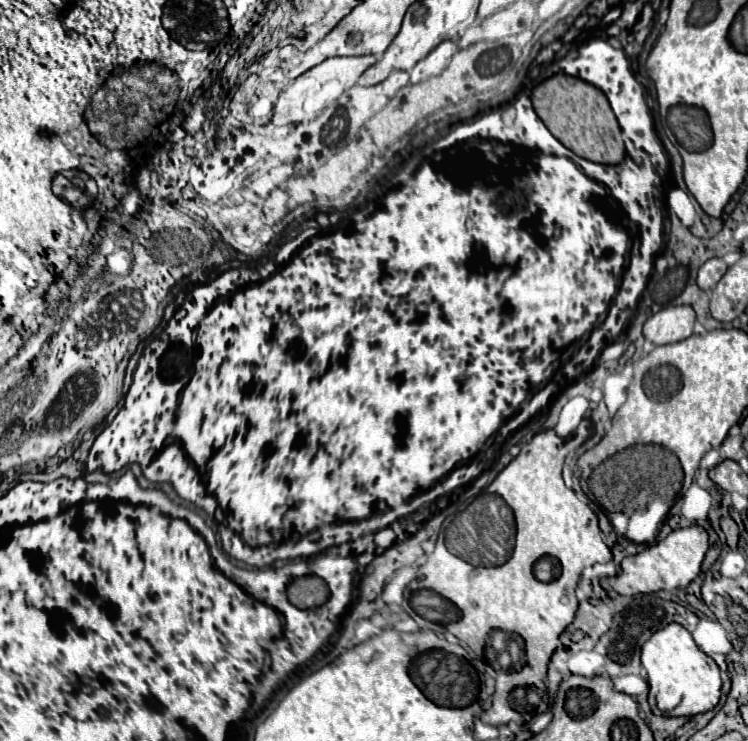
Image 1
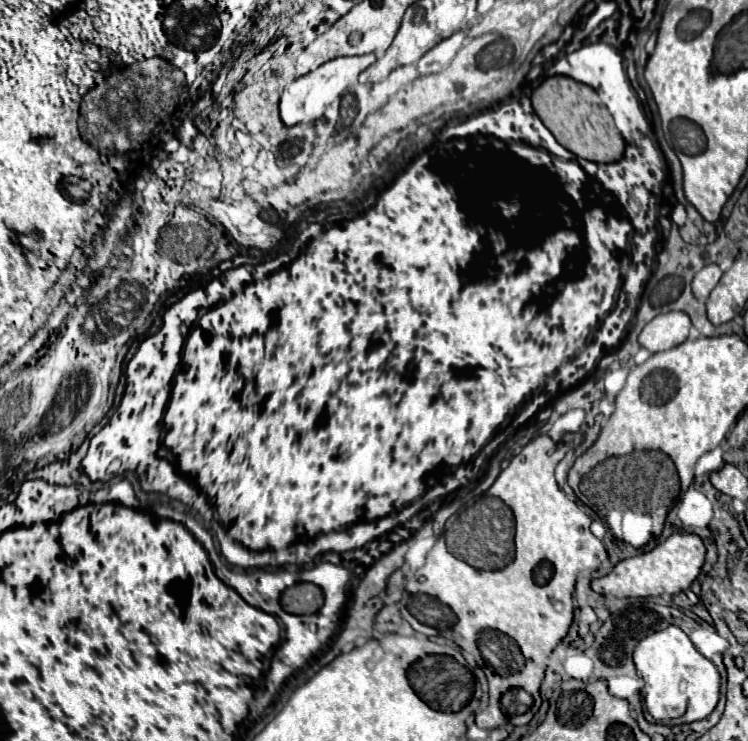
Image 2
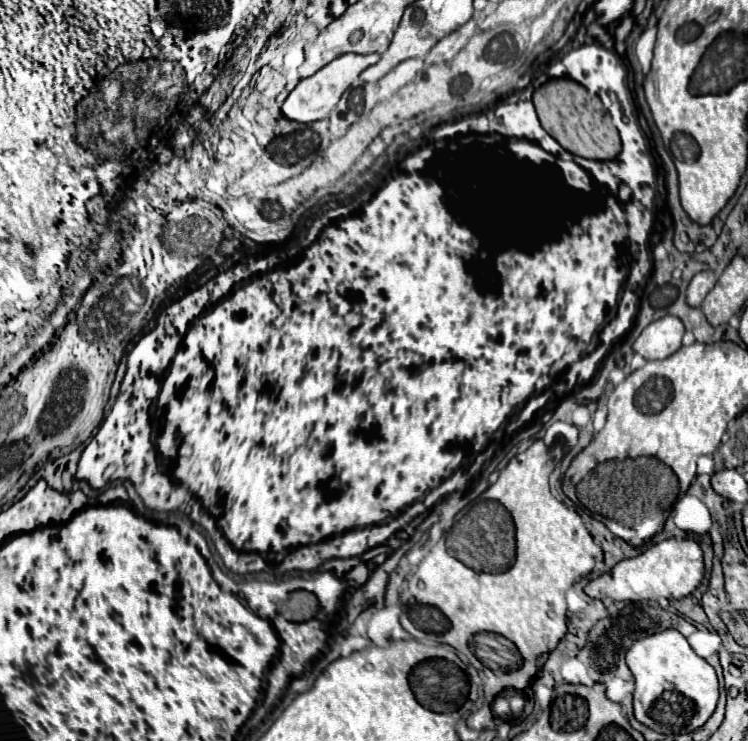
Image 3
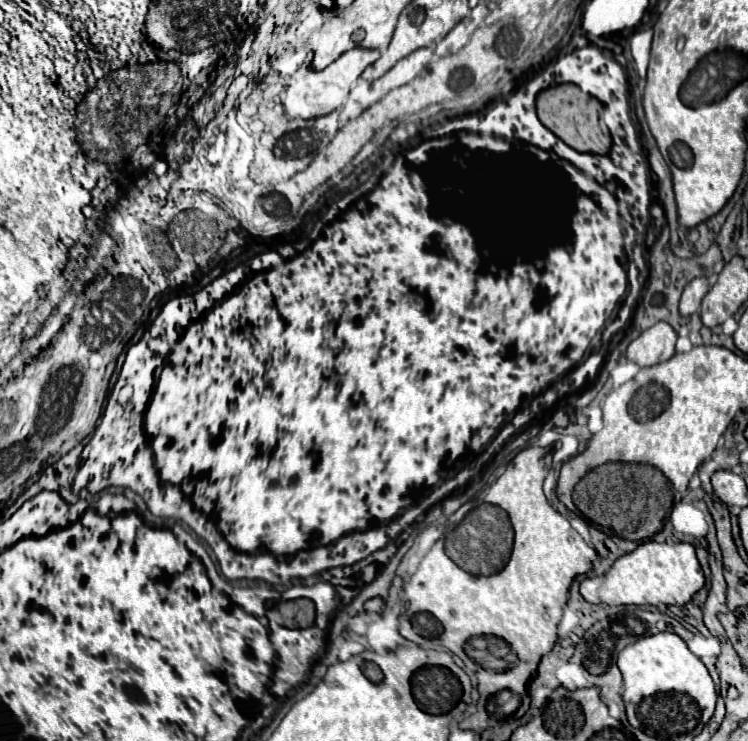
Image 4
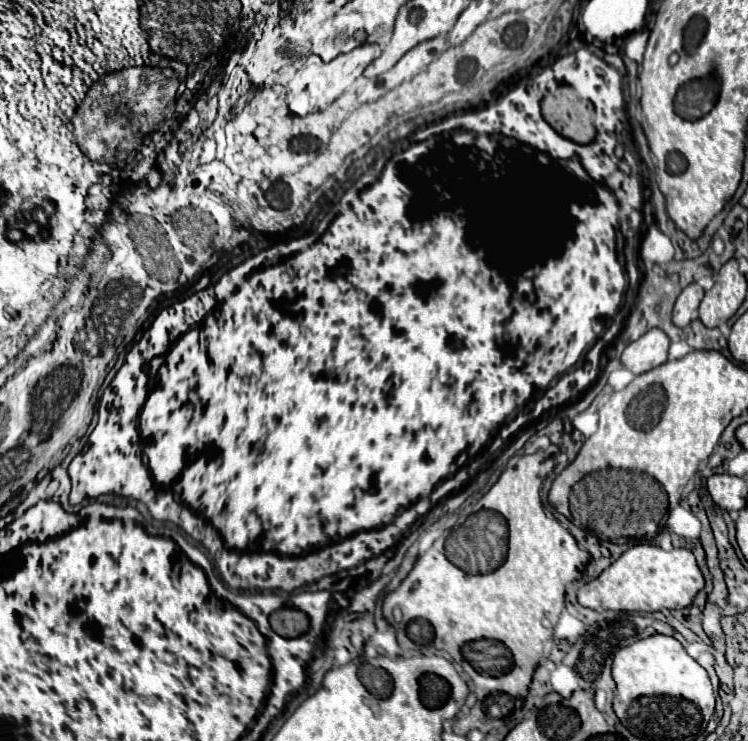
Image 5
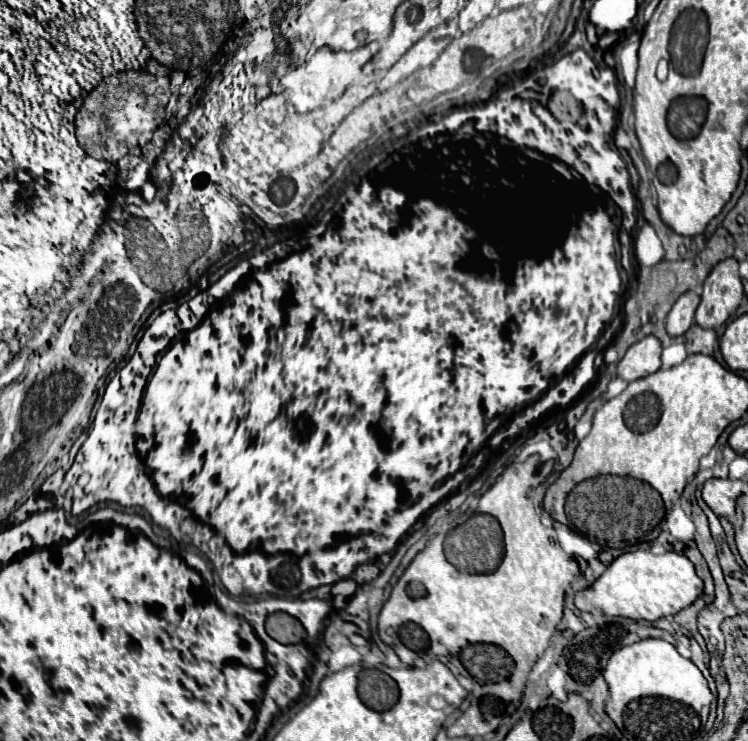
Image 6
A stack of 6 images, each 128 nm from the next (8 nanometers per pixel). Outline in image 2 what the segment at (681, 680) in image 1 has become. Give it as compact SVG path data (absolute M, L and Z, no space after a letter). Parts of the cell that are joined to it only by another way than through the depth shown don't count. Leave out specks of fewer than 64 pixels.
M668 626L666 630L654 632L640 640L634 648L634 664L644 680L640 696L656 722L674 724L686 720L684 716L688 712L690 698L698 702L698 718L694 718L694 722L706 718L716 708L720 696L720 674L716 666L694 648L690 638L678 626Z

